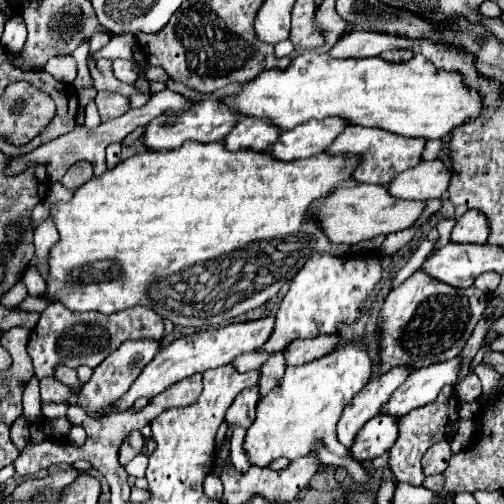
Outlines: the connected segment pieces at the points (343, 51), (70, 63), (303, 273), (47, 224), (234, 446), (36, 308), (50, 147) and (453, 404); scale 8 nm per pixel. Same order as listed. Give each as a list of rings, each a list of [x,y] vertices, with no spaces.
[[[350,30],[340,36],[334,48],[328,52],[332,58],[368,58],[380,56],[392,48],[416,48],[416,44],[396,38],[392,34],[376,34],[370,30]]]
[[[54,56],[46,62],[44,70],[58,82],[71,85],[74,82],[74,74],[77,74],[77,65],[72,56]]]
[[[314,254],[304,268],[296,274],[290,284],[288,294],[276,314],[276,326],[268,346],[264,350],[282,350],[292,340],[316,338],[320,334],[332,336],[338,332],[338,324],[354,324],[368,296],[374,292],[376,284],[382,280],[380,256],[328,256]]]
[[[52,218],[44,220],[42,224],[36,226],[34,230],[34,246],[36,246],[36,268],[44,278],[48,278],[48,256],[50,248],[58,242],[58,230]]]
[[[236,428],[230,438],[230,458],[238,472],[244,472],[250,468],[250,458],[248,458],[248,452],[244,450],[244,434],[246,434],[244,430]]]
[[[28,296],[18,308],[30,310],[30,312],[42,312],[50,302],[52,302],[50,298],[32,298],[32,296]]]
[[[166,88],[166,90],[162,90],[162,92],[152,94],[150,100],[148,100],[144,106],[134,108],[134,110],[128,110],[126,114],[122,114],[122,116],[118,116],[118,118],[114,118],[114,120],[102,122],[102,124],[100,124],[98,128],[94,128],[94,130],[86,130],[84,126],[82,126],[82,128],[74,128],[72,132],[68,132],[68,134],[64,134],[64,136],[60,136],[60,138],[56,138],[56,140],[50,140],[50,142],[42,144],[40,148],[32,150],[30,154],[16,156],[16,158],[10,162],[10,166],[8,166],[6,172],[8,172],[8,174],[18,174],[18,172],[24,170],[24,166],[26,166],[28,162],[38,162],[38,164],[44,164],[44,166],[46,166],[49,181],[58,182],[63,178],[72,164],[82,159],[87,162],[92,162],[92,166],[94,166],[94,176],[100,178],[100,176],[106,172],[104,150],[106,150],[108,144],[120,142],[126,134],[130,134],[130,132],[136,130],[138,126],[140,126],[140,128],[146,128],[148,122],[152,122],[152,120],[154,120],[156,116],[160,116],[160,114],[166,114],[166,112],[170,112],[170,110],[172,110],[172,112],[188,110],[194,102],[196,102],[196,100],[192,100],[192,98],[184,96],[184,94],[178,94],[178,92],[172,92],[172,90]]]
[[[444,388],[432,404],[426,404],[422,408],[412,410],[410,414],[406,414],[400,420],[400,434],[398,434],[398,440],[394,442],[394,446],[390,448],[390,458],[388,458],[388,464],[390,464],[390,470],[394,472],[394,476],[400,482],[408,482],[412,486],[422,486],[422,482],[426,478],[422,472],[422,466],[420,466],[424,452],[434,442],[448,438],[456,420],[458,420],[458,400],[454,396],[454,388]]]

